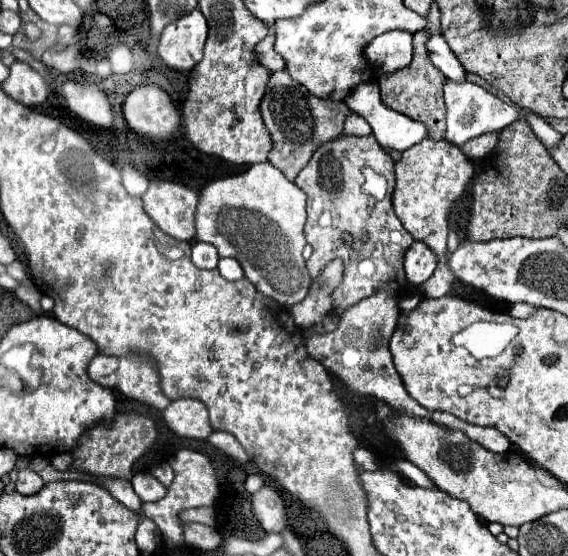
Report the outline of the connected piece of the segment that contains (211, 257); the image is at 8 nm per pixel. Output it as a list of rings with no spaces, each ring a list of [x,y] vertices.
[[[195,242],[193,244],[193,254],[191,260],[197,268],[217,268],[219,264],[219,254],[215,252],[215,246],[211,244],[203,244],[203,242]]]

